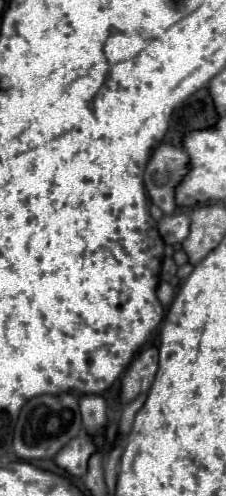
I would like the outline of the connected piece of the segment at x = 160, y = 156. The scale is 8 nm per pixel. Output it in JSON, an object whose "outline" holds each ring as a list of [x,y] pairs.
{"outline":[[[159,145],[145,169],[145,189],[151,201],[165,213],[175,213],[175,187],[187,173],[189,157],[173,145]]]}

